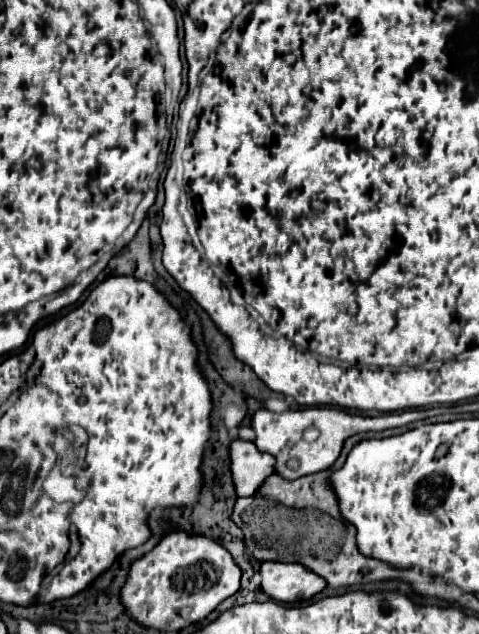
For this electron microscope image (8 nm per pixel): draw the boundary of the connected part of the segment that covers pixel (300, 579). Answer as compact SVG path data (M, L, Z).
M264 562L260 566L260 576L260 590L272 600L286 604L310 600L326 586L326 582L316 574L310 574L310 570L282 562Z

